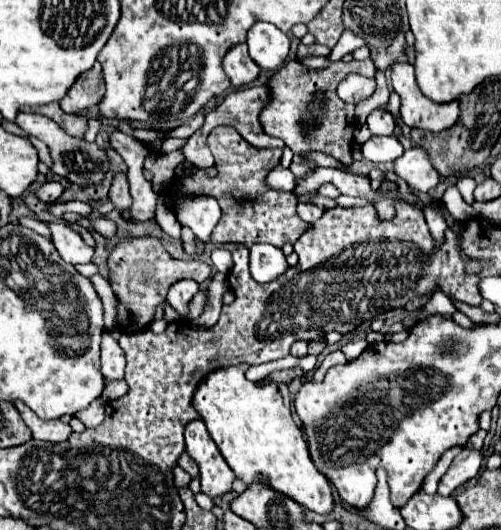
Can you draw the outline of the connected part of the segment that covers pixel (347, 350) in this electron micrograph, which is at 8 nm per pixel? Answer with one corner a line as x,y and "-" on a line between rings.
360,339
360,341
352,341
352,343
346,343
346,345
342,347
342,351
344,351
346,359
348,359
348,361
352,361
352,359
360,357
360,355
362,355
362,351
364,351
366,347
368,347
368,341

